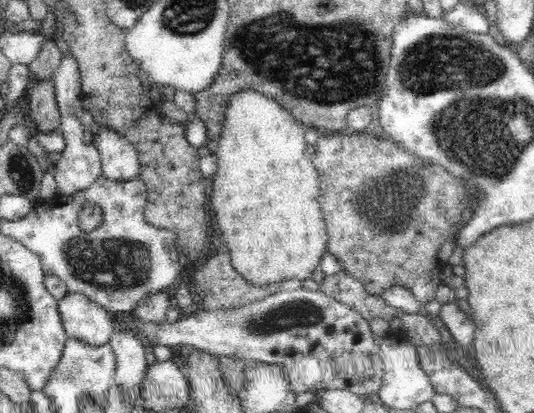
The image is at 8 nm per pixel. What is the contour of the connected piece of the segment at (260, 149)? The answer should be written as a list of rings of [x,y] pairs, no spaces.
[[[241,90],[238,93],[234,93],[228,101],[227,109],[223,112],[224,113],[224,122],[223,127],[221,130],[221,133],[218,136],[218,145],[217,145],[217,151],[215,152],[217,154],[217,157],[219,158],[218,168],[217,171],[214,173],[214,186],[209,186],[210,188],[214,188],[214,190],[211,190],[210,194],[210,204],[212,204],[212,208],[214,208],[214,212],[216,212],[216,222],[218,222],[218,228],[220,228],[220,231],[222,231],[222,238],[223,243],[226,243],[228,251],[231,255],[231,262],[234,266],[234,269],[236,269],[236,272],[240,273],[241,277],[245,278],[245,281],[252,284],[253,286],[270,286],[275,285],[280,282],[284,281],[290,281],[290,280],[299,280],[303,282],[304,280],[312,278],[312,271],[314,269],[318,269],[320,267],[320,260],[324,258],[324,254],[327,253],[327,244],[328,244],[328,230],[326,227],[326,224],[324,223],[324,216],[321,209],[321,196],[320,196],[320,190],[319,190],[319,174],[318,171],[315,169],[315,166],[313,165],[313,162],[310,160],[310,157],[308,156],[308,151],[306,151],[307,142],[305,141],[305,134],[307,127],[304,126],[302,123],[298,122],[291,114],[289,110],[286,110],[283,106],[280,106],[280,103],[276,102],[275,100],[272,100],[271,98],[268,98],[266,95],[253,91],[253,90]]]

